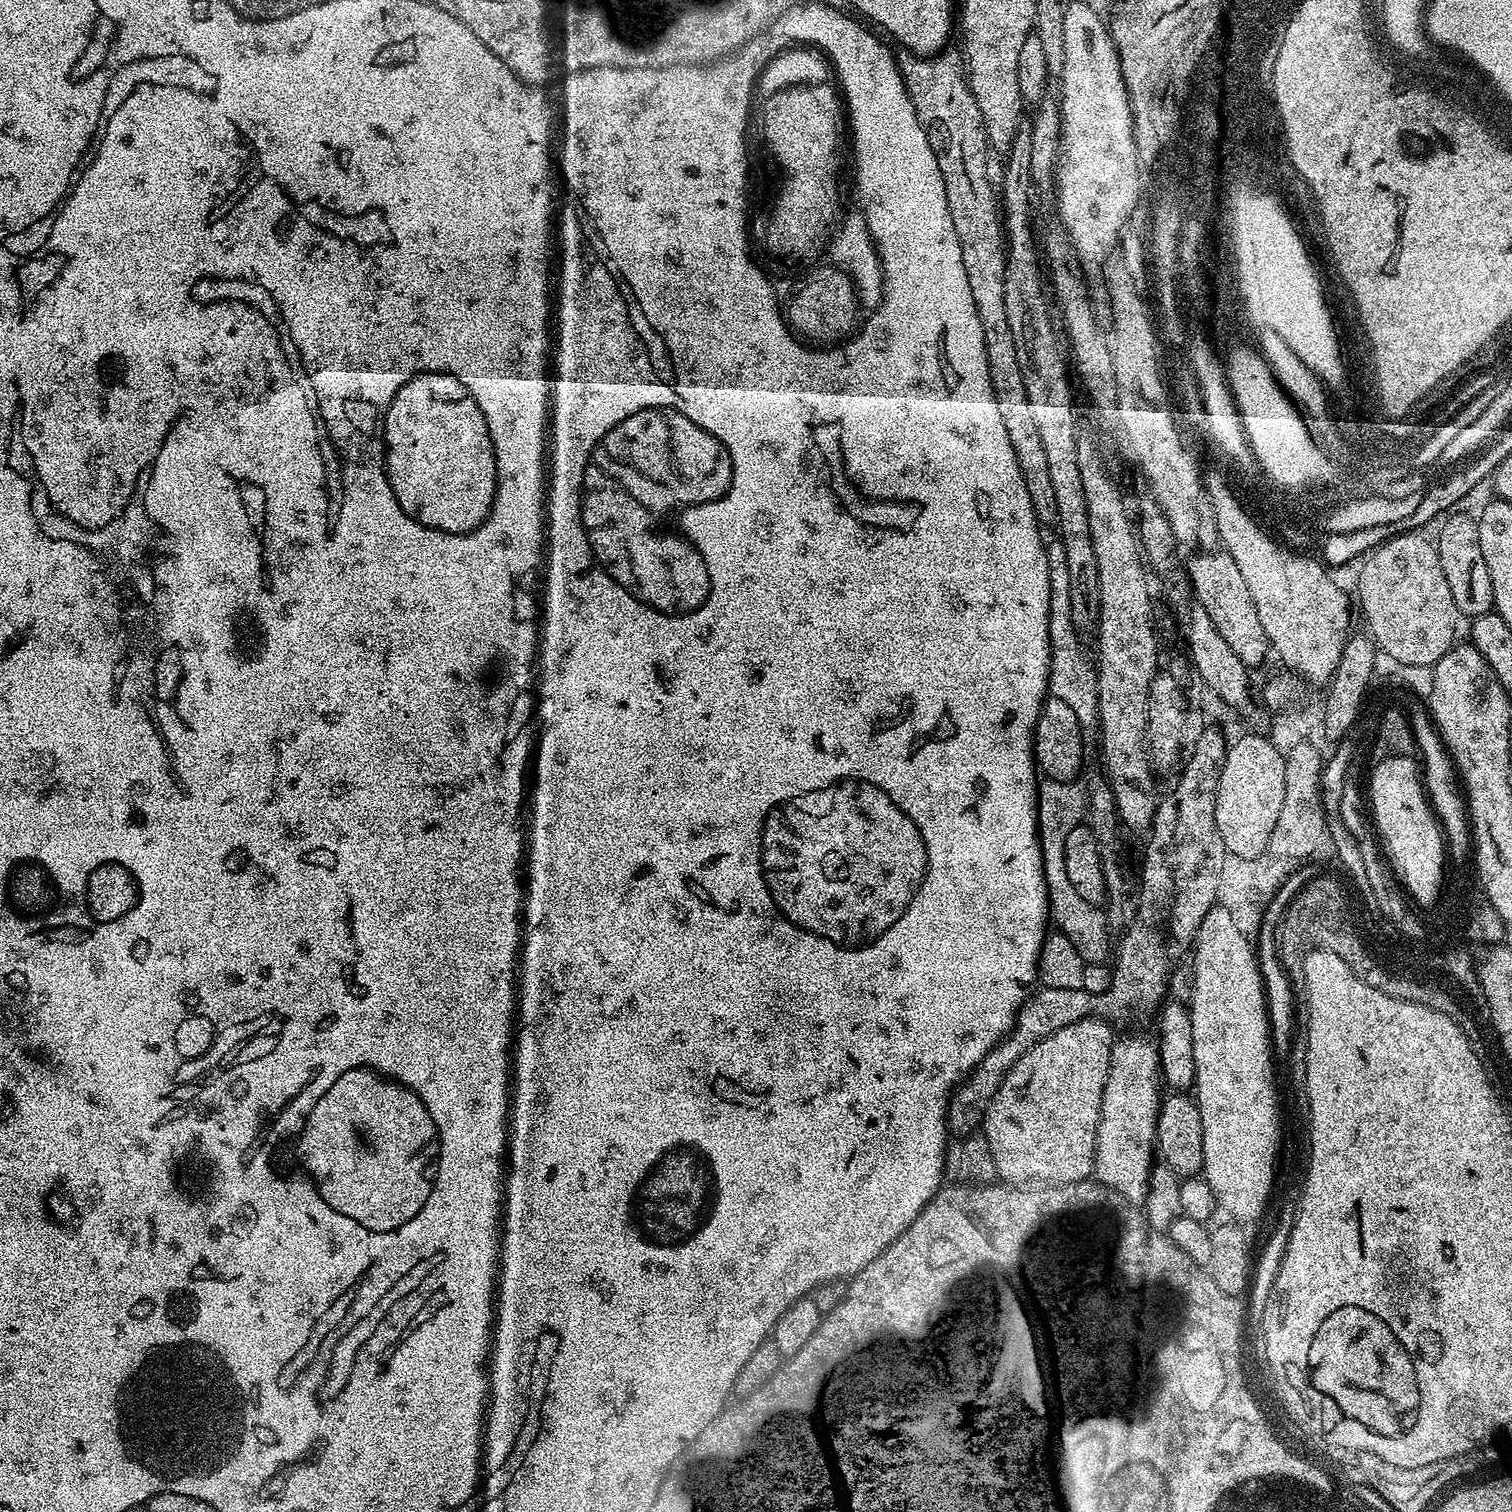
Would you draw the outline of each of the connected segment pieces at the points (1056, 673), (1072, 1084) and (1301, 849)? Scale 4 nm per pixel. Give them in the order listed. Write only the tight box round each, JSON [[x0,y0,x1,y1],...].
[[1048,542,1098,729],[984,1018,1114,1198],[1268,747,1328,861]]

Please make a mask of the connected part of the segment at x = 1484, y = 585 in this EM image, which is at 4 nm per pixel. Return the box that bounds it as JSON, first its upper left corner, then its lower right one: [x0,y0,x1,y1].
[1435,514,1494,618]

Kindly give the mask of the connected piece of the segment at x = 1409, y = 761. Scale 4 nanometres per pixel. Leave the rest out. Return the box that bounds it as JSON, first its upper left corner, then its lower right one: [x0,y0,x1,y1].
[1367,755,1446,900]

